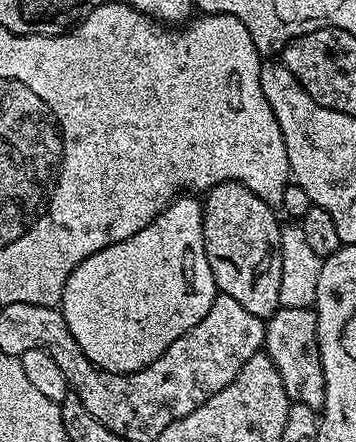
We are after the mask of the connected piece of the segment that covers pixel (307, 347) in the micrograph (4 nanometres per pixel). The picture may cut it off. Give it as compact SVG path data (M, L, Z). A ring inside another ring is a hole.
M279 307L265 320L263 351L275 362L279 378L283 378L283 390L295 404L320 410L325 404L325 375L317 341L317 313L313 308Z

